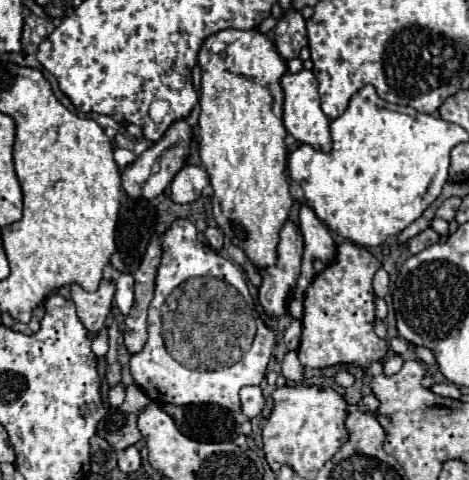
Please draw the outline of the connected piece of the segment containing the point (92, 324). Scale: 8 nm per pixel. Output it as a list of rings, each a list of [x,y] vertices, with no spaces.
[[[101,281],[99,289],[93,293],[85,291],[77,283],[71,285],[71,299],[77,307],[77,317],[83,323],[83,327],[87,327],[89,335],[97,337],[99,331],[105,327],[105,321],[113,305],[113,295],[115,287],[111,281]]]

